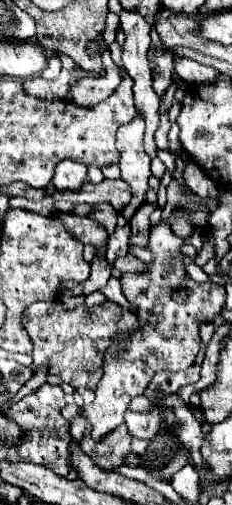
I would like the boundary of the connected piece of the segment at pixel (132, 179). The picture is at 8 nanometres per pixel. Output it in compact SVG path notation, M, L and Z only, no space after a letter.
M136 113L136 117L130 123L124 123L118 127L116 133L116 147L120 151L120 175L122 179L132 187L132 201L124 207L126 219L144 203L144 193L148 189L148 177L150 177L150 157L142 147L142 135L144 135L144 119L142 113Z

